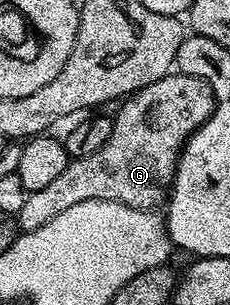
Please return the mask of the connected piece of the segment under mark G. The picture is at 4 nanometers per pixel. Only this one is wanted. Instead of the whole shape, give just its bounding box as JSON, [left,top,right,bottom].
[16,71,214,232]

